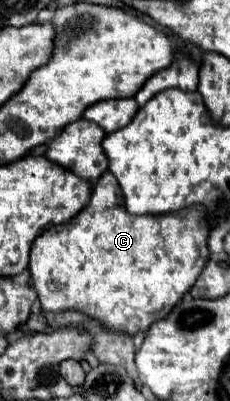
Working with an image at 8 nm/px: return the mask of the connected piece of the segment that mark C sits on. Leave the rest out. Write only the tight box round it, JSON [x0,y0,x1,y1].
[28,172,208,336]

